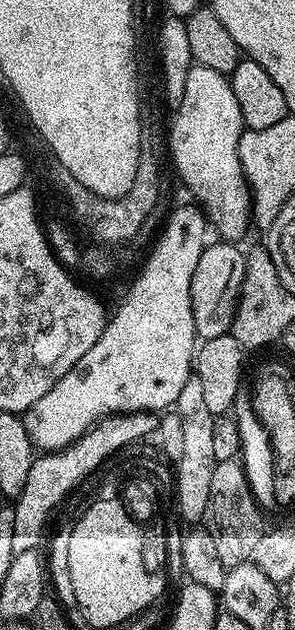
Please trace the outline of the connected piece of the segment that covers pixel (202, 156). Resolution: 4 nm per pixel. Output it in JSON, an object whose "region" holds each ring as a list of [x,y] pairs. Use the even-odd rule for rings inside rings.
{"region":[[[194,65],[191,67],[191,71],[187,71],[187,87],[183,91],[183,99],[175,107],[177,113],[173,117],[173,126],[167,129],[167,153],[173,156],[173,165],[177,168],[177,173],[181,176],[181,181],[187,188],[193,192],[192,200],[196,202],[198,206],[203,210],[208,224],[217,228],[217,237],[224,239],[230,243],[240,242],[240,237],[244,235],[248,229],[251,229],[251,222],[253,219],[253,192],[249,190],[249,181],[245,177],[243,167],[239,163],[239,151],[237,150],[237,144],[241,138],[243,132],[243,122],[241,119],[241,112],[239,111],[239,102],[235,100],[235,91],[229,85],[229,77],[219,71],[211,71],[211,67],[203,67],[202,65]]]}

